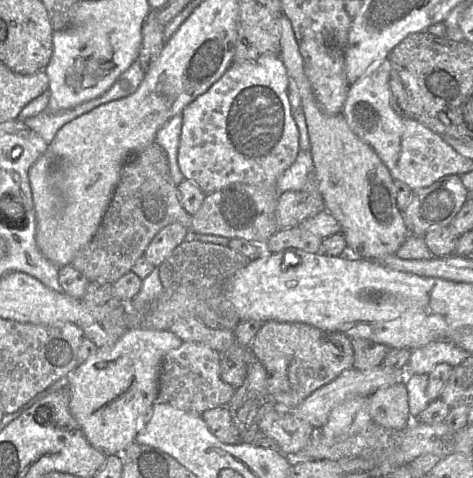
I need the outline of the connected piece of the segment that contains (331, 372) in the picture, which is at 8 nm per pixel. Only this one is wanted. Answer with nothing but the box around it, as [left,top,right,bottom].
[249,322,353,410]

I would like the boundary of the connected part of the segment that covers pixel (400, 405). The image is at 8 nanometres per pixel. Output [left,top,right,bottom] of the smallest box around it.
[369,382,409,430]

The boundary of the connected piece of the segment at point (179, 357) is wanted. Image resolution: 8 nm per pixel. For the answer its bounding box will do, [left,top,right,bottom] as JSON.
[156,342,235,415]

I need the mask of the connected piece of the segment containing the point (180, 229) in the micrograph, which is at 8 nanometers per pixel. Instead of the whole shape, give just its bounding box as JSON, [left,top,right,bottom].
[143,223,188,267]

